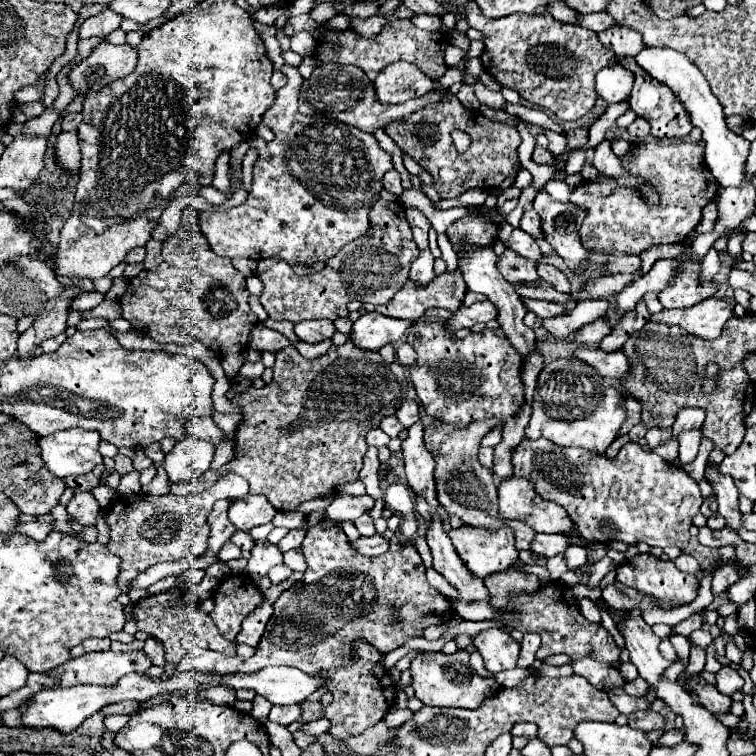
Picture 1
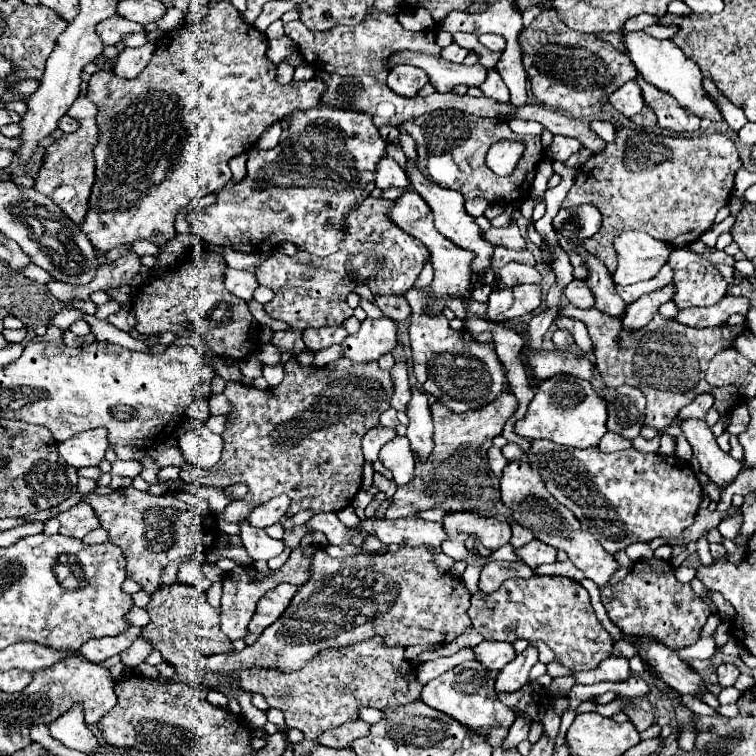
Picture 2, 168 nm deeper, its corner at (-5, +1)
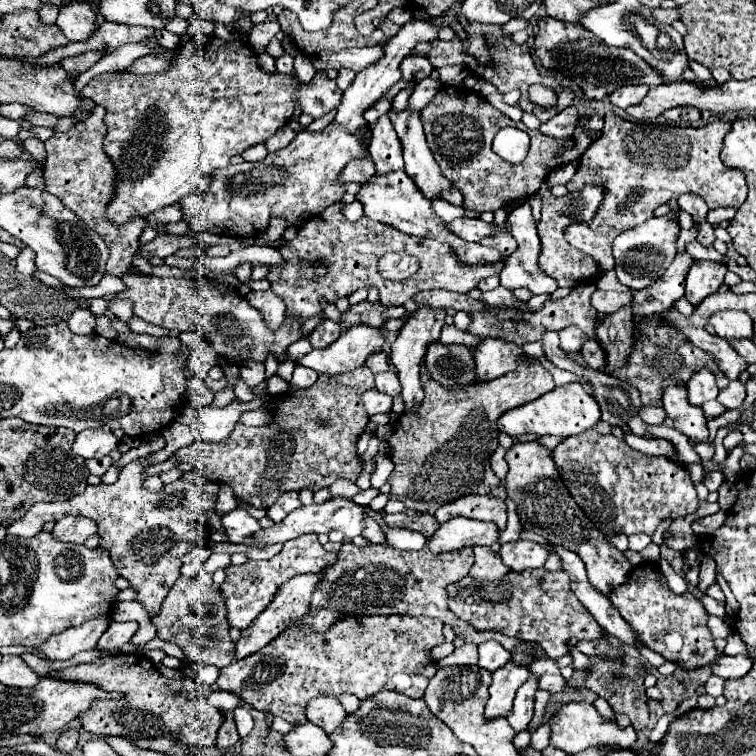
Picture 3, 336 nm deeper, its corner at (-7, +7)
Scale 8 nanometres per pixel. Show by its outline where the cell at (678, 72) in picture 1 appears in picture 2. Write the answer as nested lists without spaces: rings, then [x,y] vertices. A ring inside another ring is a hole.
[[[643,31],[625,33],[625,47],[629,47],[629,57],[631,57],[633,65],[637,67],[637,71],[641,71],[641,75],[647,83],[673,95],[679,101],[679,105],[685,111],[689,111],[691,115],[697,115],[699,119],[709,119],[713,125],[725,123],[721,109],[707,97],[699,65],[695,61],[691,61],[689,57],[685,57],[683,51],[679,47],[675,47],[669,39],[659,41],[659,39],[645,35]]]

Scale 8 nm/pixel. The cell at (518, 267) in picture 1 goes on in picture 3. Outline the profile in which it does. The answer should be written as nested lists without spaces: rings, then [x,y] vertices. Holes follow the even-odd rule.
[[[493,229],[493,233],[487,235],[487,237],[483,237],[483,241],[479,241],[479,243],[501,251],[505,257],[507,257],[507,253],[515,251],[515,239],[505,229]]]

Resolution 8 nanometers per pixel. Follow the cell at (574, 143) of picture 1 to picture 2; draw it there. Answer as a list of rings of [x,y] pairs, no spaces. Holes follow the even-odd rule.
[[[553,137],[553,143],[551,143],[551,155],[553,159],[557,161],[565,161],[567,157],[571,157],[573,153],[577,153],[581,149],[581,143],[577,139],[567,139],[567,137]]]

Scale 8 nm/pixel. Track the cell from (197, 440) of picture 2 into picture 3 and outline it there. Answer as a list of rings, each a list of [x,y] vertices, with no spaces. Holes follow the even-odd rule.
[[[231,401],[227,407],[203,407],[197,411],[197,421],[191,425],[195,431],[199,431],[199,439],[215,443],[223,441],[223,437],[229,437],[231,429],[237,425],[239,417],[247,409],[257,409],[253,403],[243,403],[243,401]]]

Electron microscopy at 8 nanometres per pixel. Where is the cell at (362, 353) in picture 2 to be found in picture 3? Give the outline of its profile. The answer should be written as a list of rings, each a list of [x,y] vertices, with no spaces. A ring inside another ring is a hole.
[[[355,325],[355,329],[345,331],[335,345],[329,345],[329,349],[313,349],[309,355],[299,359],[299,365],[305,365],[319,375],[347,373],[361,367],[371,353],[379,353],[383,341],[381,329]]]

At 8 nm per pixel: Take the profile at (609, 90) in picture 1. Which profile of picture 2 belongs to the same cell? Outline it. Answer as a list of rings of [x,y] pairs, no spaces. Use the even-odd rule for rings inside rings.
[[[629,81],[625,85],[621,85],[611,97],[609,103],[621,111],[625,117],[633,117],[643,109],[643,97],[641,97],[641,89],[637,87],[635,81]]]

